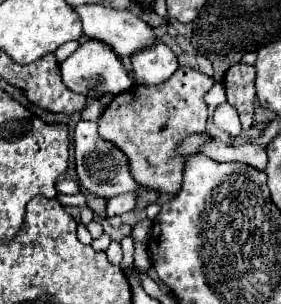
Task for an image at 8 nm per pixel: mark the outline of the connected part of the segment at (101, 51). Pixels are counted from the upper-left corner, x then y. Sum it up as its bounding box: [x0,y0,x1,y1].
[60,40,132,98]

